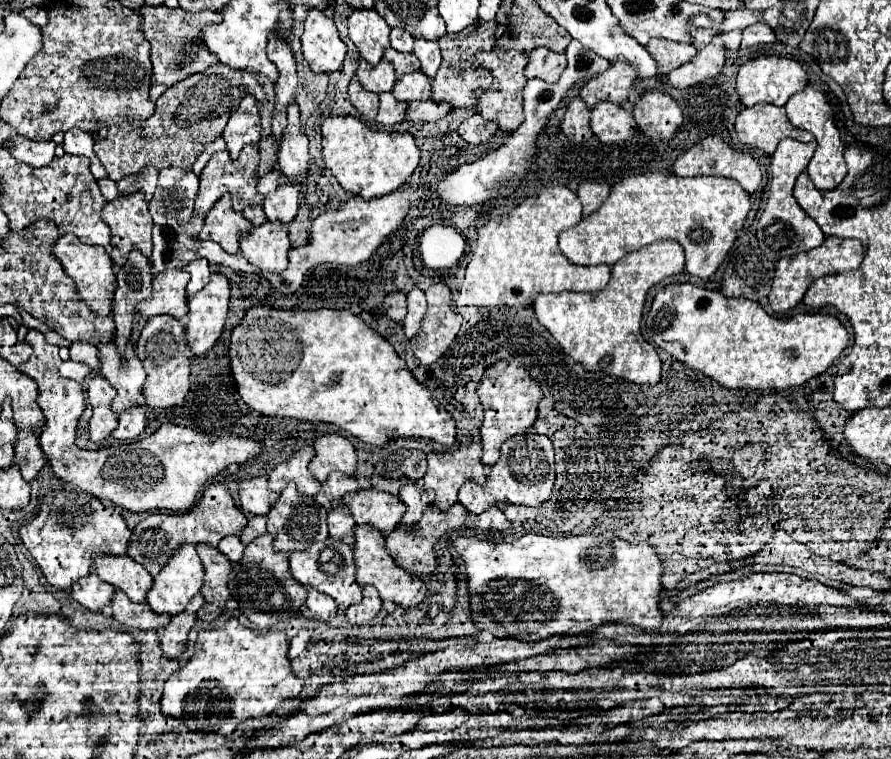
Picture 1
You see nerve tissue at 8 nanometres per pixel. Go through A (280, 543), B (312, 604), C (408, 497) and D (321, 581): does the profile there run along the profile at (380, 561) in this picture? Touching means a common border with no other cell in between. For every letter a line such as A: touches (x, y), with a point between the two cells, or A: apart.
A: apart
B: apart
C: apart
D: touches (356, 569)

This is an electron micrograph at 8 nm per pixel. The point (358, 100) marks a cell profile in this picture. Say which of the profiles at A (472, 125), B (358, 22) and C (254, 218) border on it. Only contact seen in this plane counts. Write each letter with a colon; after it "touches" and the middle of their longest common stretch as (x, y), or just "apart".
A: apart
B: apart
C: apart

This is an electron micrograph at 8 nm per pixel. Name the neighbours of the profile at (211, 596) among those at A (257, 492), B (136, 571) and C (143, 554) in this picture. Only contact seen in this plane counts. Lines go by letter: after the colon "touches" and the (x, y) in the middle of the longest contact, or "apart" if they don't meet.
A: apart
B: apart
C: touches (207, 544)

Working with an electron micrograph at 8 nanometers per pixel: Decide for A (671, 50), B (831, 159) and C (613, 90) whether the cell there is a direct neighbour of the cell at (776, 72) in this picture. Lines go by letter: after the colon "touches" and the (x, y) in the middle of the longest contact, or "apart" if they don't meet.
A: apart
B: touches (796, 93)
C: apart

